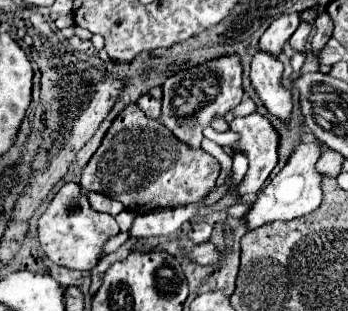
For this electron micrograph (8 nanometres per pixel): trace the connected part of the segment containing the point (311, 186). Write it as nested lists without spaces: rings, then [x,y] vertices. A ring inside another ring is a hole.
[[[300,144],[288,164],[274,176],[274,180],[256,196],[252,210],[246,214],[248,230],[264,226],[274,220],[294,220],[310,214],[316,206],[322,204],[322,178],[324,174],[316,170],[316,162],[322,156],[318,144]]]

